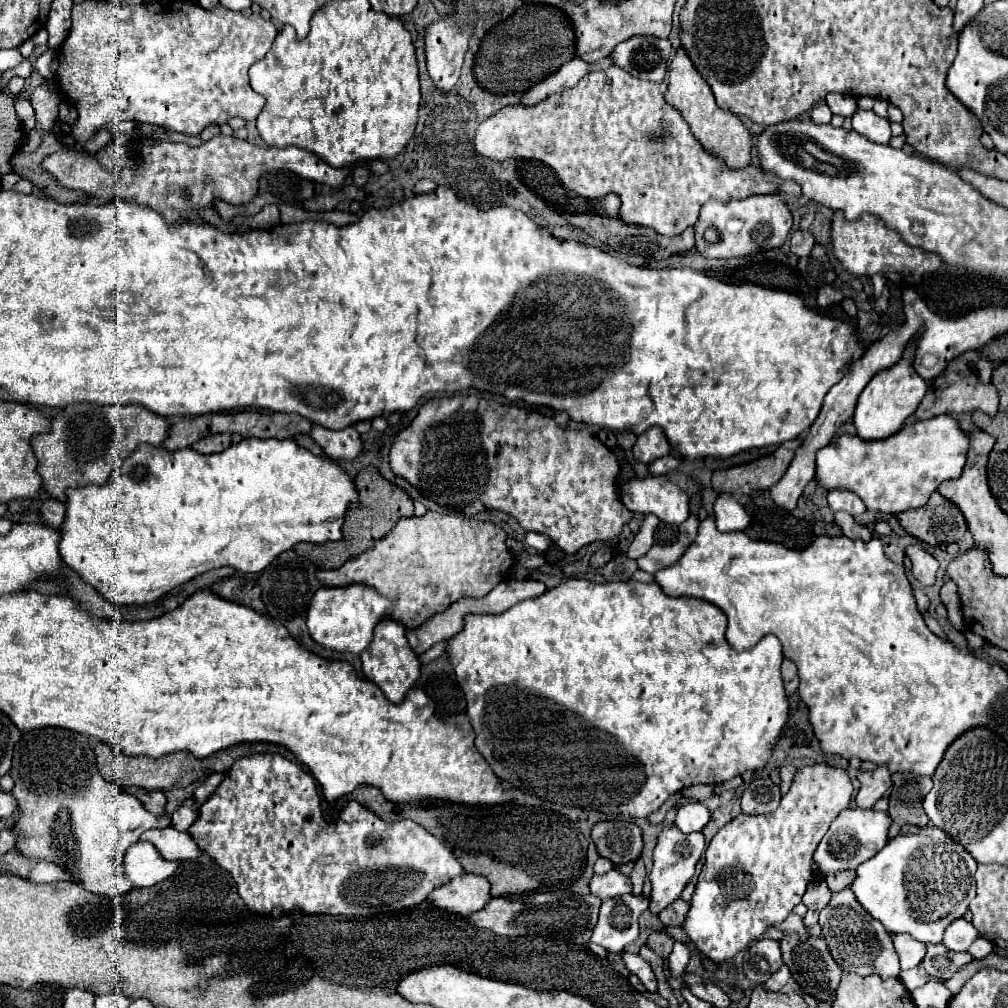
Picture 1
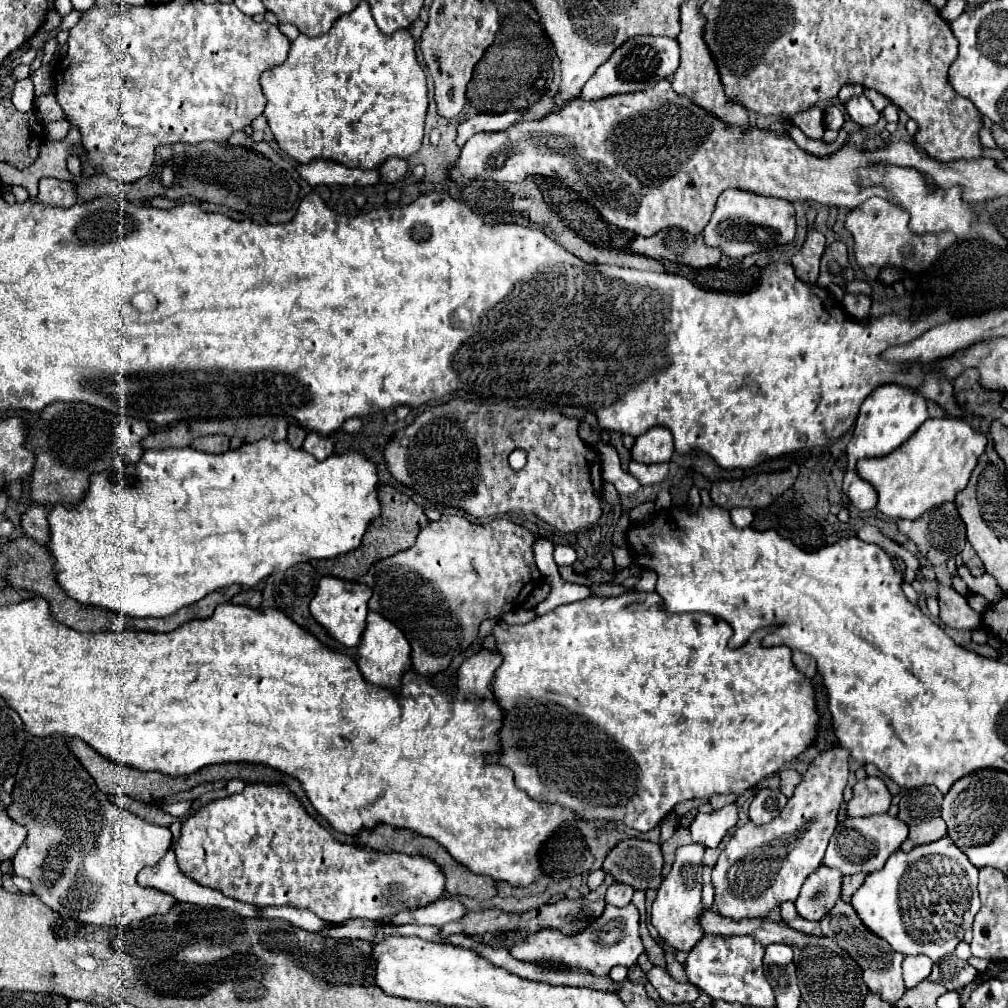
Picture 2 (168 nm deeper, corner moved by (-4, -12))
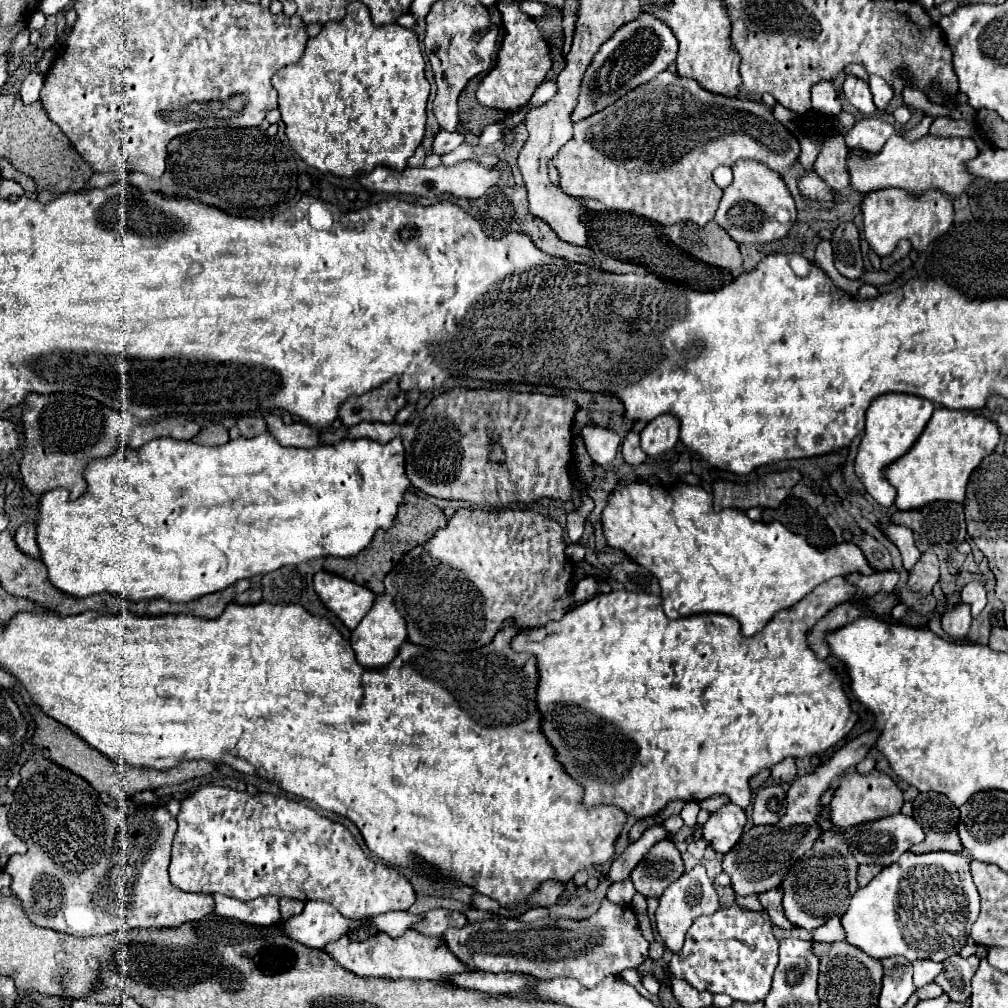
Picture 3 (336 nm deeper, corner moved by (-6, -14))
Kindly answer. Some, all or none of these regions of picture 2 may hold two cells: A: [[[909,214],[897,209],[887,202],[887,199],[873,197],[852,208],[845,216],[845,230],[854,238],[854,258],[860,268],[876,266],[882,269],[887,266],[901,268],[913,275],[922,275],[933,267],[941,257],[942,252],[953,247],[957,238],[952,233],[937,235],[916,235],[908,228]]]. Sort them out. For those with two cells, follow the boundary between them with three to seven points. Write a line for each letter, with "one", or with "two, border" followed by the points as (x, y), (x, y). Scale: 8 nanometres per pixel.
A: one

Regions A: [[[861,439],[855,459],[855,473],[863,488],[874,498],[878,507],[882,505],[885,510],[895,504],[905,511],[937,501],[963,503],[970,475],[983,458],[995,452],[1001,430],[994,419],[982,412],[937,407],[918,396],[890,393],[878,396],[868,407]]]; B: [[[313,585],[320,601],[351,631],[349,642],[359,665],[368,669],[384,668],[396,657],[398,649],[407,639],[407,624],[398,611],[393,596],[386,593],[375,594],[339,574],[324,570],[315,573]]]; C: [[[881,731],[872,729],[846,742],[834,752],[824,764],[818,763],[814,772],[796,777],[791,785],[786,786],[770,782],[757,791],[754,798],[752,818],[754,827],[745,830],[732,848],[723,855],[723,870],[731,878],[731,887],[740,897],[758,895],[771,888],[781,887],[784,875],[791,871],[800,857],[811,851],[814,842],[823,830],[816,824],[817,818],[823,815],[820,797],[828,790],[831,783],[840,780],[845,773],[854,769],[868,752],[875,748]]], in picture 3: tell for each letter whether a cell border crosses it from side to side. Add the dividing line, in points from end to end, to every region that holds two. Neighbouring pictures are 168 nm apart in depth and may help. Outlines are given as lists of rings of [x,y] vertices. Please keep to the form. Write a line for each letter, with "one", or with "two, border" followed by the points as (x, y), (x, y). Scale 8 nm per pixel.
A: two, border (936, 406), (913, 444), (883, 471), (885, 477), (896, 489), (895, 503)
B: two, border (376, 594), (371, 601), (370, 607), (351, 630)
C: two, border (786, 788), (785, 814), (776, 823), (755, 825)

